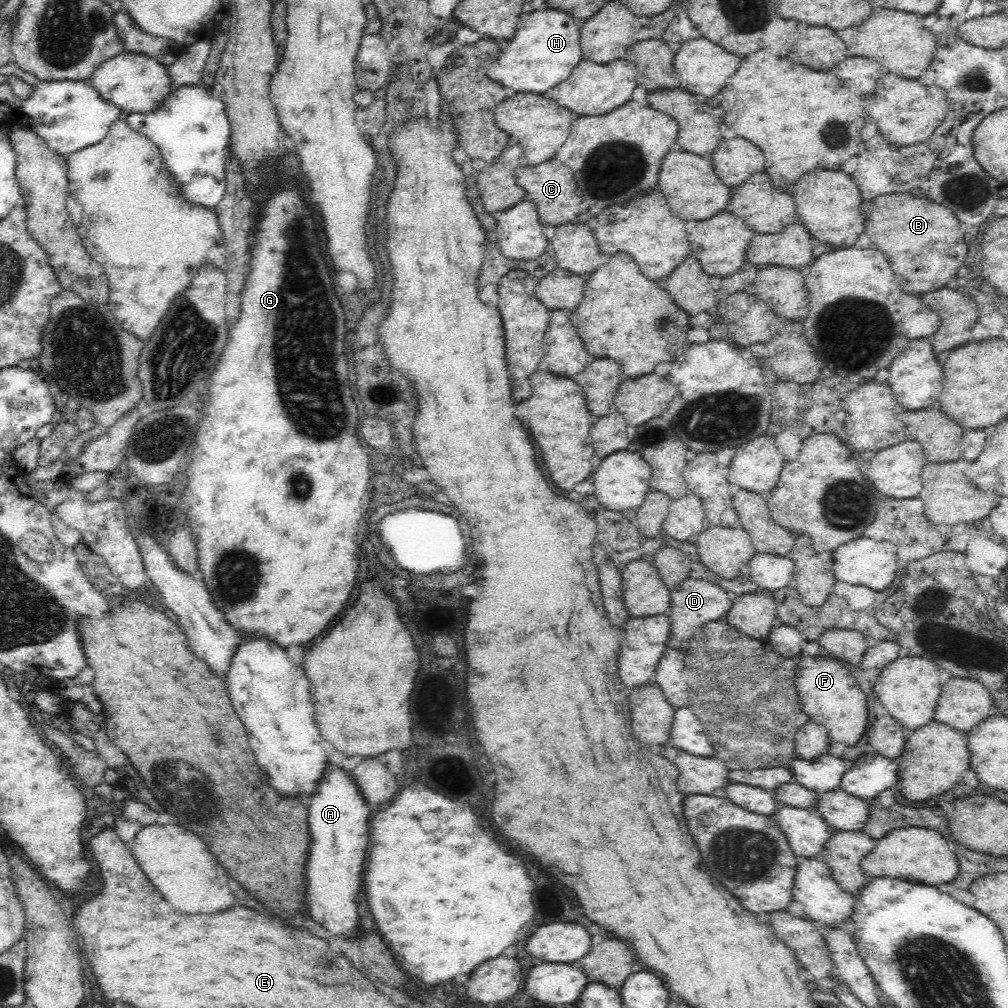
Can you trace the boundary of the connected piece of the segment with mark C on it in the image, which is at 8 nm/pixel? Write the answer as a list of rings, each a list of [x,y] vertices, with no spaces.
[[[552,158],[535,167],[522,163],[516,167],[516,183],[524,189],[525,200],[530,201],[536,207],[538,220],[545,226],[560,226],[575,222],[575,217],[580,212],[582,197],[577,189],[572,171],[558,159]]]

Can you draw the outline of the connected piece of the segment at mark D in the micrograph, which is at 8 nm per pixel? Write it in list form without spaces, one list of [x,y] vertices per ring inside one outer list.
[[[686,579],[673,591],[670,591],[672,610],[668,615],[671,620],[671,633],[668,644],[682,652],[689,648],[688,642],[692,640],[696,629],[704,628],[706,622],[726,620],[730,607],[734,603],[733,597],[721,586],[706,582],[705,580]]]

